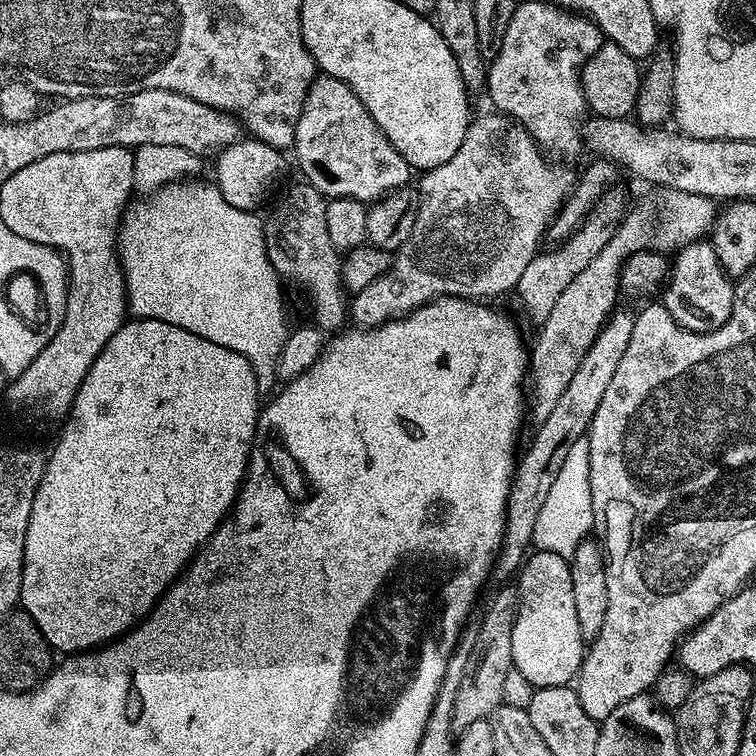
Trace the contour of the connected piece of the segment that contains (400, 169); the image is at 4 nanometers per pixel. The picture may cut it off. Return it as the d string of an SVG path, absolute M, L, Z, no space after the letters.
M317 75L316 81L310 86L306 94L306 102L302 106L302 114L298 118L298 130L296 131L296 143L294 153L300 168L304 171L303 179L313 184L326 198L341 196L342 198L354 198L365 202L375 202L387 196L389 192L403 188L414 176L414 169L402 158L398 150L382 134L378 122L370 118L370 110L362 106L358 94L333 76Z

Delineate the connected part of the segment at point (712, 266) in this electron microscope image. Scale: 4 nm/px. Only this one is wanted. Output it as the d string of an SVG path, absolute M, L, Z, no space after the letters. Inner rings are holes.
M698 240L675 253L662 292L662 303L684 329L692 333L708 333L718 329L733 312L734 296L735 285L722 270L711 241Z

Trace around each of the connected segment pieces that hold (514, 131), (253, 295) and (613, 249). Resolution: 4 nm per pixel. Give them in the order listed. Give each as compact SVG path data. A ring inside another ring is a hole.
M491 114L492 116L480 116L471 121L466 130L466 138L462 138L462 146L458 146L458 154L450 158L437 168L429 168L423 173L424 176L418 183L420 193L420 205L418 206L418 218L414 222L412 238L402 247L397 248L392 258L392 271L387 272L382 278L370 282L366 290L355 293L350 300L350 320L353 325L365 328L376 328L379 324L384 324L387 320L398 320L402 316L408 315L416 308L430 303L431 300L437 300L440 296L462 296L466 300L475 300L477 302L491 301L491 296L500 296L503 292L511 293L516 287L518 278L522 278L522 270L530 266L530 262L541 251L540 239L545 239L547 230L552 224L552 220L560 212L568 198L569 192L574 187L574 176L568 172L563 172L560 168L551 168L544 159L545 153L536 147L536 141L525 128L521 128L514 120L509 120L506 116Z
M185 178L179 182L163 184L155 192L145 195L140 198L140 201L138 200L125 211L118 233L118 259L124 270L124 289L128 295L128 312L133 317L142 320L157 320L158 322L170 322L170 326L182 326L182 330L190 330L190 334L198 334L198 338L206 338L206 342L218 342L218 346L226 346L230 350L242 354L252 362L258 390L262 394L271 393L278 384L279 356L282 354L283 344L287 342L290 325L288 326L288 320L284 317L284 296L280 293L281 277L277 276L274 266L266 254L264 220L261 217L256 217L258 215L255 211L244 211L230 206L215 183L203 184L200 178Z
M625 215L610 242L606 242L590 266L580 271L574 277L574 282L562 290L558 302L554 302L554 310L550 310L546 322L539 325L536 345L530 348L530 416L533 416L533 421L539 422L548 417L562 390L566 390L570 378L574 378L578 362L582 362L586 350L590 350L594 338L599 334L600 327L617 307L618 277L625 260L636 251L646 248L644 239L648 236L648 224L632 215Z

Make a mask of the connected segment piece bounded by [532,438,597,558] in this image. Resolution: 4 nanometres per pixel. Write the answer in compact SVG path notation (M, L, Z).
M581 438L578 442L574 442L574 446L570 446L570 454L566 454L566 462L562 462L562 467L558 470L558 478L554 478L553 486L550 490L550 494L546 494L546 502L542 502L542 510L538 510L538 522L534 522L534 534L532 535L532 544L541 552L549 552L550 554L558 554L565 558L571 558L574 554L574 550L578 550L578 546L583 540L589 537L591 532L588 532L594 528L594 521L597 519L597 514L592 508L592 495L590 494L590 446L587 439Z

